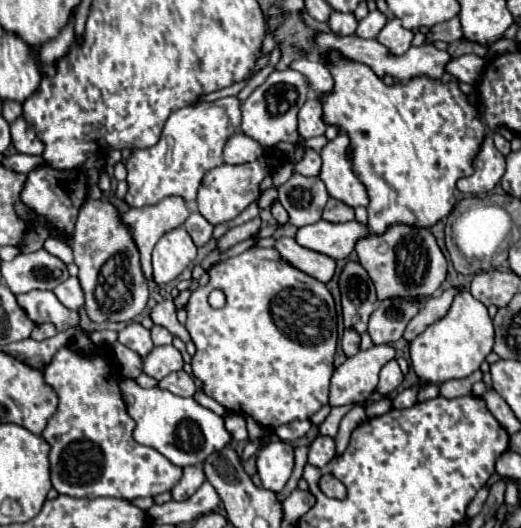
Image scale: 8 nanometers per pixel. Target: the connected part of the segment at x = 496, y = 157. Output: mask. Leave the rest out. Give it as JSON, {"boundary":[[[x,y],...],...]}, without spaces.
{"boundary":[[[491,134],[481,142],[481,150],[473,158],[473,174],[459,178],[457,188],[467,194],[483,194],[499,184],[505,172],[505,156],[493,146]]]}

